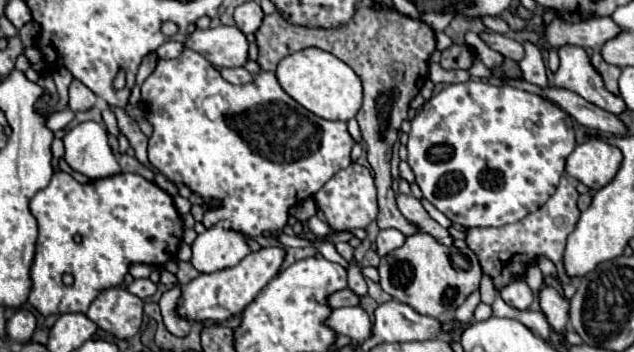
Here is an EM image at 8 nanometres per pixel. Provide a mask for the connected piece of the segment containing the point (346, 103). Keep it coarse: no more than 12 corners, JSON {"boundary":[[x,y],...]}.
{"boundary":[[309,47],[275,75],[321,119],[361,109],[361,79],[335,55]]}

